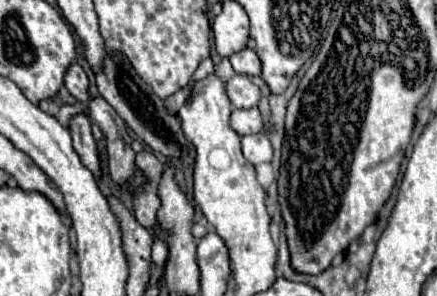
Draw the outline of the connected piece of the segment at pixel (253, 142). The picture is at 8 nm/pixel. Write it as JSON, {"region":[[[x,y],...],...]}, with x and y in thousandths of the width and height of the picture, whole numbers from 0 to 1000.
{"region":[[[604,453],[554,459],[554,514],[563,541],[581,561],[600,547],[622,547],[622,486]]]}

